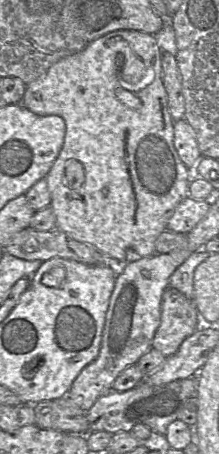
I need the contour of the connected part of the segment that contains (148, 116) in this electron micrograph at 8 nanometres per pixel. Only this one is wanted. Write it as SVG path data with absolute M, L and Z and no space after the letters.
M137 30L109 32L88 43L79 53L62 58L40 78L27 84L21 101L33 113L41 116L57 115L62 117L66 124L63 146L45 177L51 195L50 207L56 216L56 229L79 242L90 245L119 264L127 264L158 254L155 251L157 237L166 230L167 223L179 203L189 196L188 168L180 159L174 146L174 120L169 110L167 92L162 78L162 53L156 37L152 34Z

